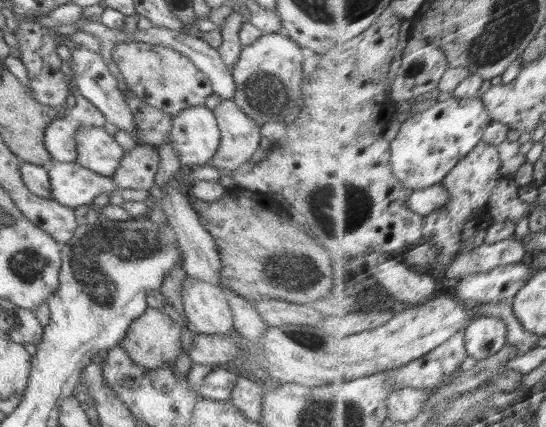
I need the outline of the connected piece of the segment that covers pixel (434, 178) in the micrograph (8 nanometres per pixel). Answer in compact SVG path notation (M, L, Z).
M452 96L444 102L423 112L410 116L402 124L392 144L392 167L408 189L431 188L444 183L451 171L465 157L471 155L483 142L486 131L492 123L492 114L482 97L458 98Z

